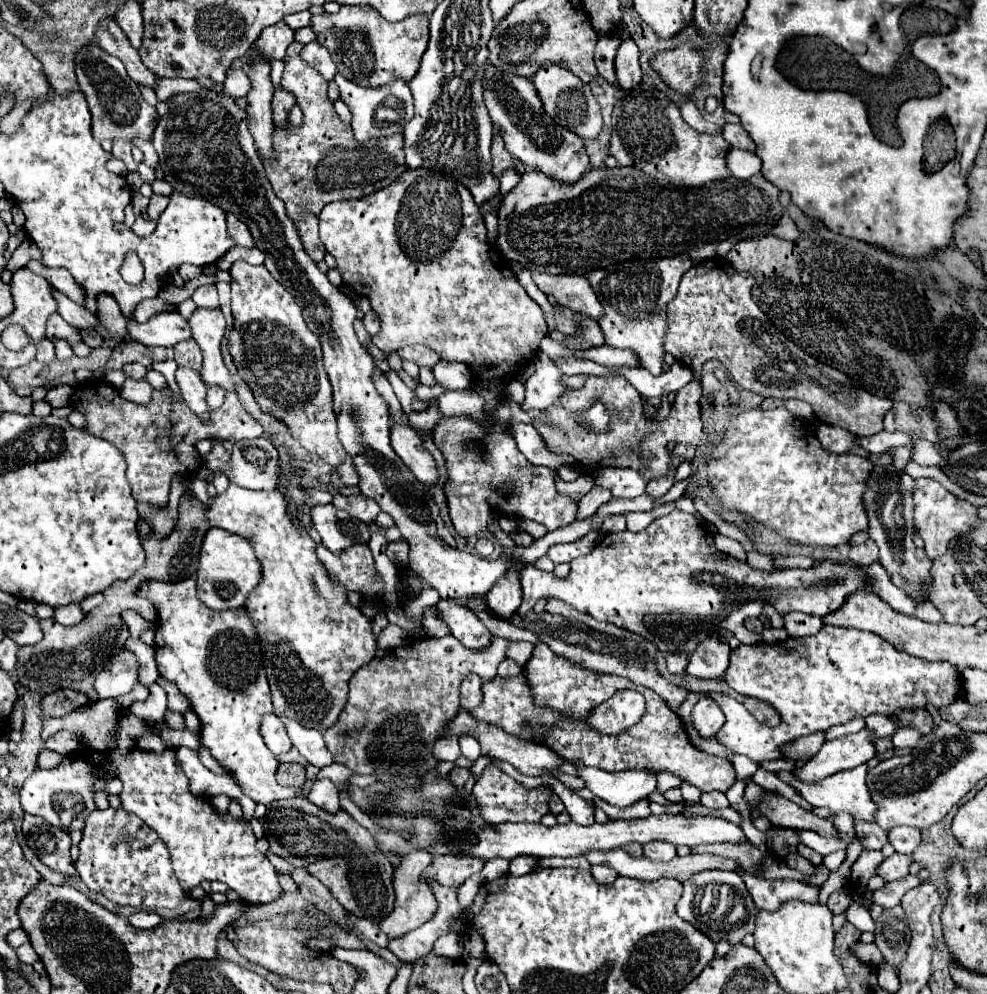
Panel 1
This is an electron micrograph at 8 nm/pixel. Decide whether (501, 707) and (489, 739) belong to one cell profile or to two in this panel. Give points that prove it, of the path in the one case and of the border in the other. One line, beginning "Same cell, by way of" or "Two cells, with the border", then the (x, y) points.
Two cells, with the border (469, 711), (476, 724), (491, 725), (492, 728), (502, 729), (503, 733), (508, 733), (511, 737), (519, 738), (519, 741), (530, 743)

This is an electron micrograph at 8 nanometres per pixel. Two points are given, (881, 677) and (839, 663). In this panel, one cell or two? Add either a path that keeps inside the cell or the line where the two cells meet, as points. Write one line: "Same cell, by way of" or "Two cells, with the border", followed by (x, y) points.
Same cell, by way of (867, 679)

